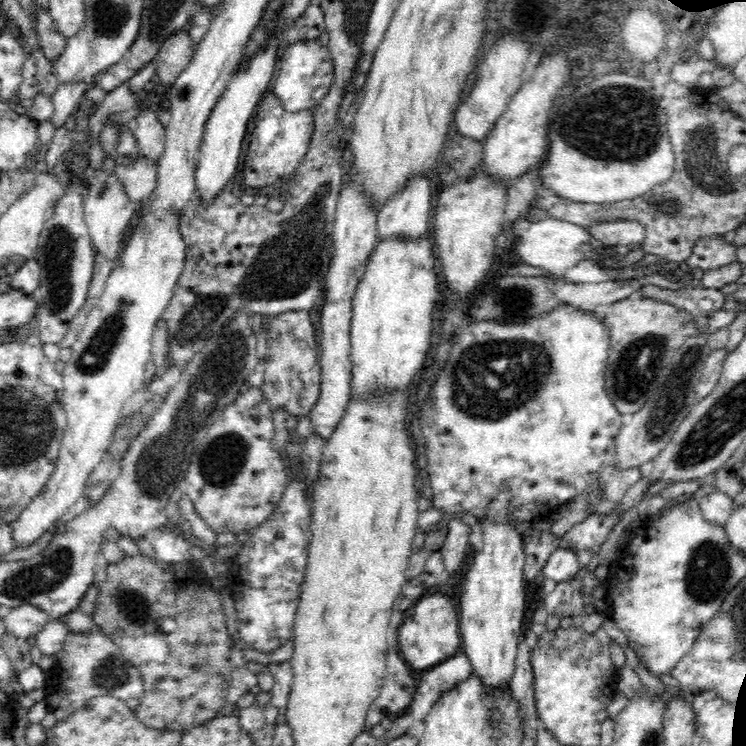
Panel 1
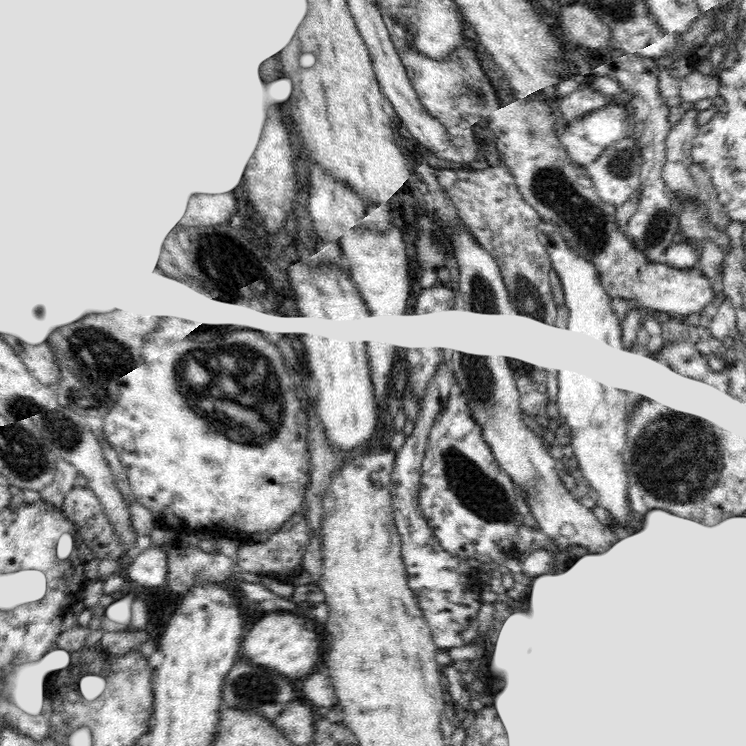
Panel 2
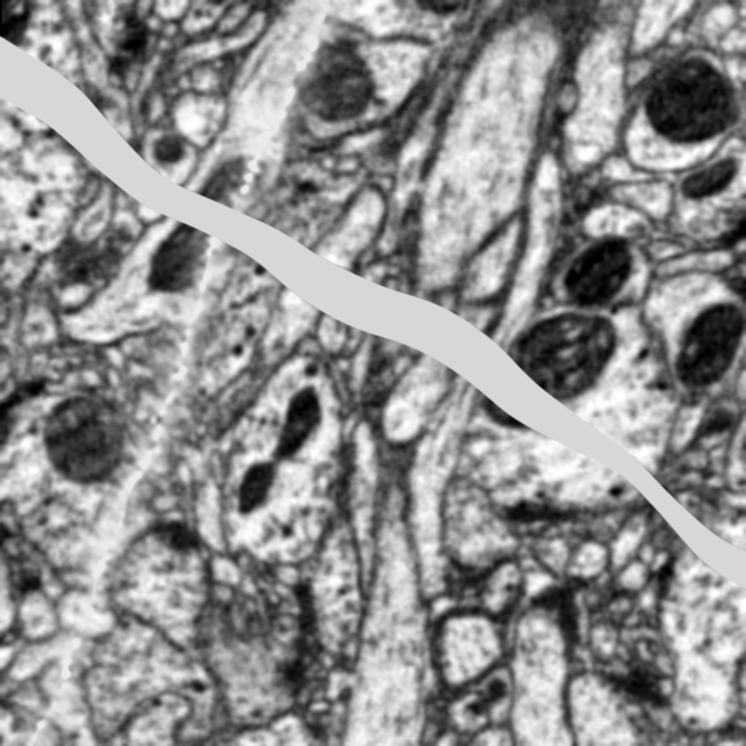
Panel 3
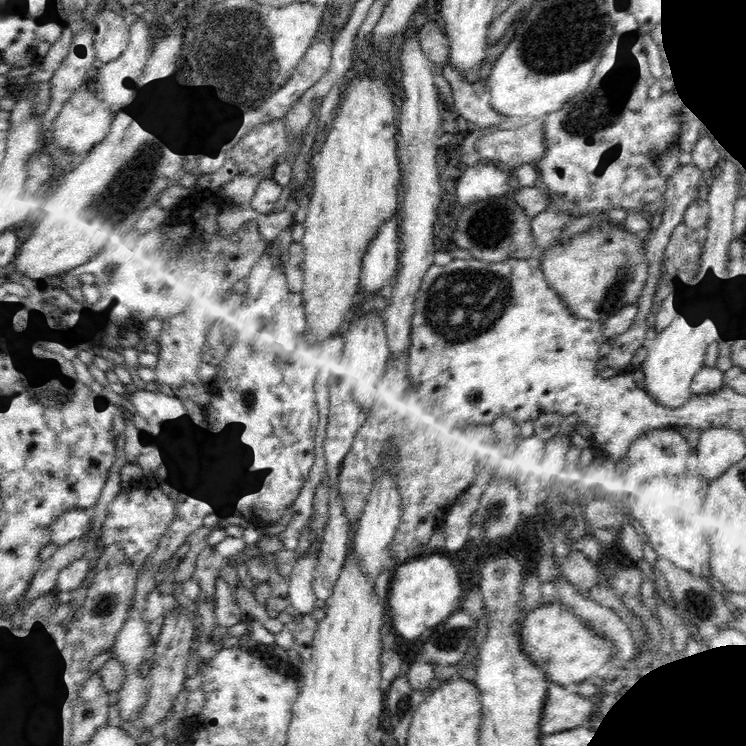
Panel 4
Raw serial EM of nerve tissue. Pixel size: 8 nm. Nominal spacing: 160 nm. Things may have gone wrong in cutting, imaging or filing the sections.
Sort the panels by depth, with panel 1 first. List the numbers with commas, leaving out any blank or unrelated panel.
1, 2, 3, 4

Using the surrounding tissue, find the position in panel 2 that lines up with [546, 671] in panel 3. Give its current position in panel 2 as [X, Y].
[190, 674]

